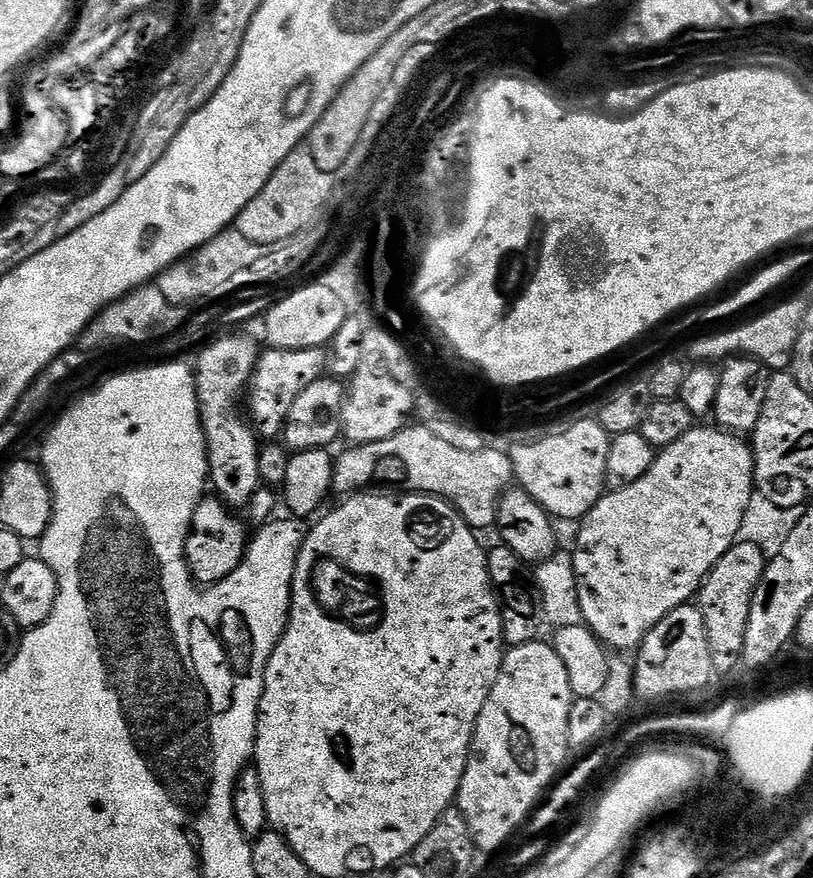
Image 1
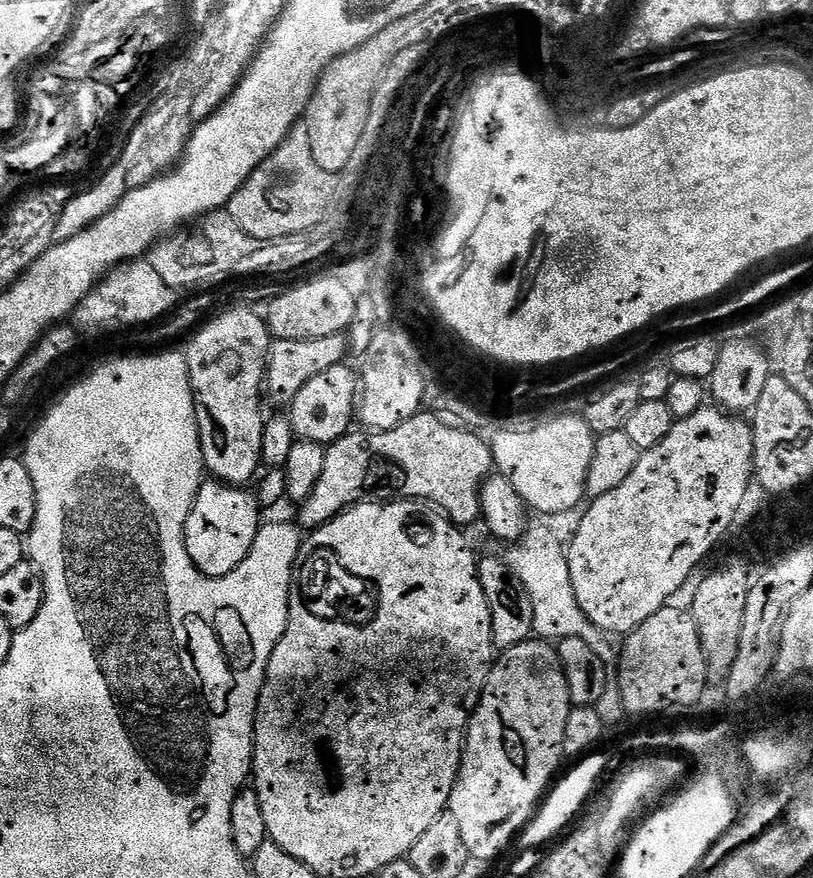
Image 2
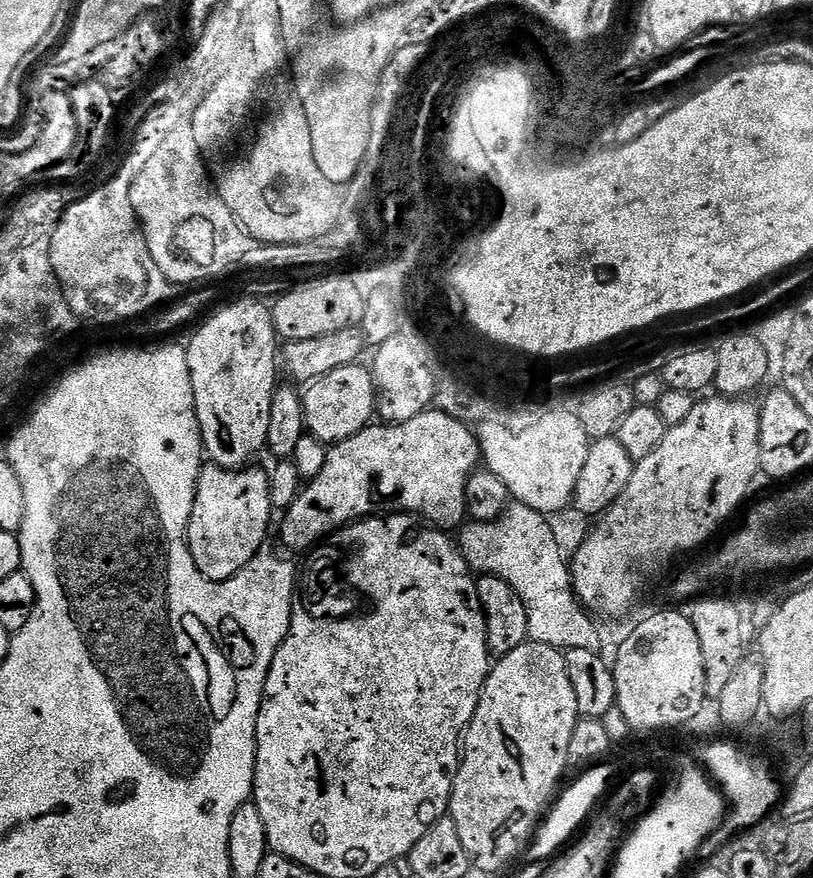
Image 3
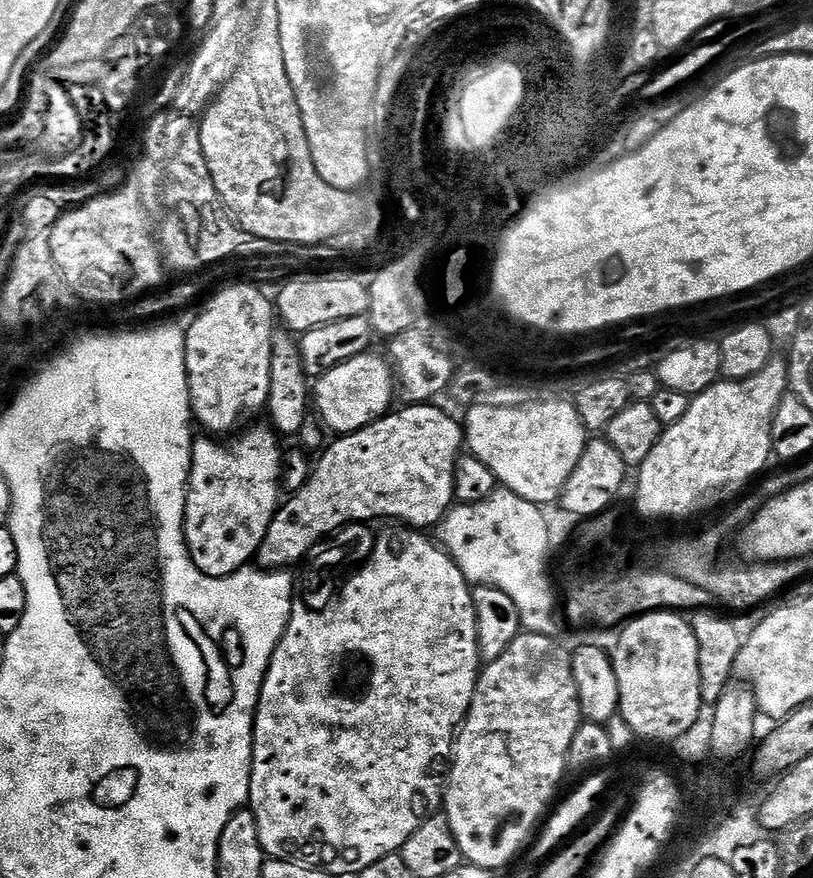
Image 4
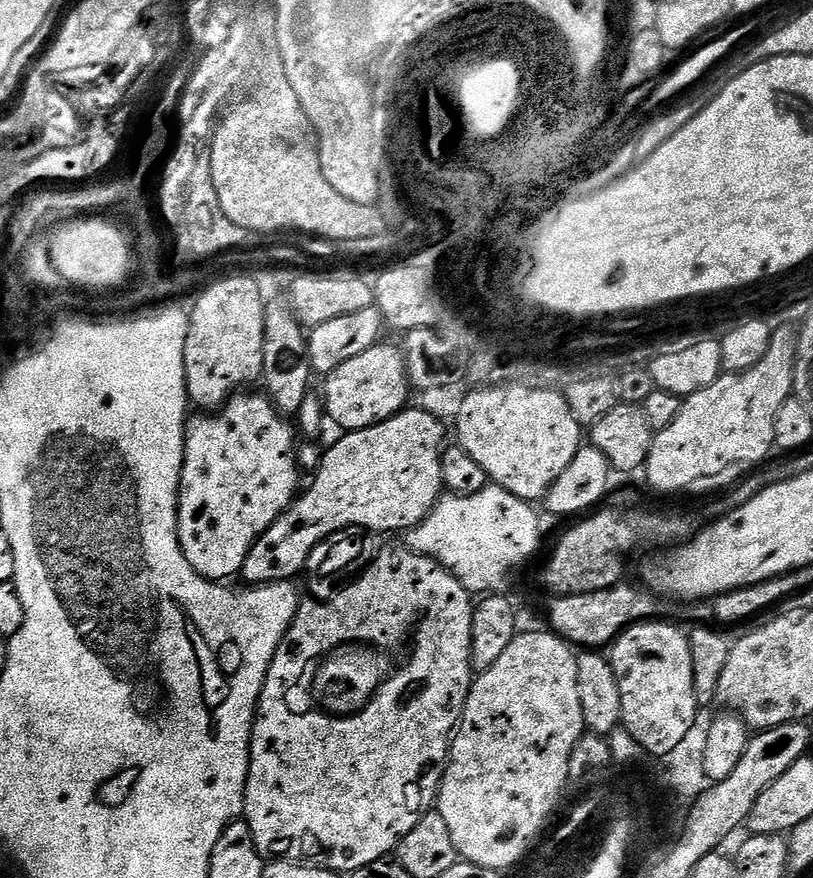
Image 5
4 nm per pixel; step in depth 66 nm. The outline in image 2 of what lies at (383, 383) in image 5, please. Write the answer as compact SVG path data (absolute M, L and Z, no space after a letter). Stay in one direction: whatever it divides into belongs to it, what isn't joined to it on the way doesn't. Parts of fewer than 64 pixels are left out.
M343 363L330 366L330 370L322 370L322 374L310 378L310 382L306 382L292 399L286 415L300 440L327 446L349 435L351 428L348 427L352 420L354 424L358 412L358 376L348 367L347 363Z

